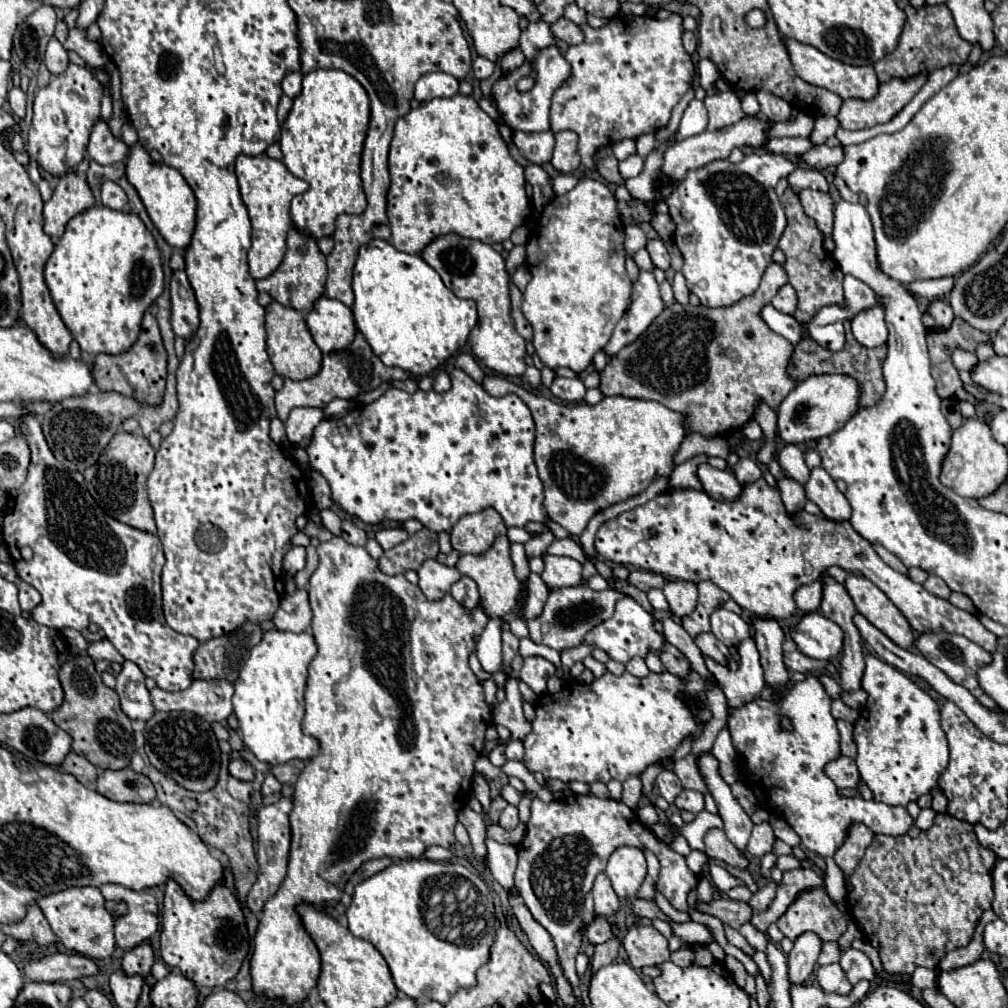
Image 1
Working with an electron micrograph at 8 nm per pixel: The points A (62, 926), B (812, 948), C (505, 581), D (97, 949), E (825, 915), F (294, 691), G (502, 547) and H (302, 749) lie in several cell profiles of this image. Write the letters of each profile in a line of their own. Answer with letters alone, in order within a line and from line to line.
A D
B
C G
E
F H

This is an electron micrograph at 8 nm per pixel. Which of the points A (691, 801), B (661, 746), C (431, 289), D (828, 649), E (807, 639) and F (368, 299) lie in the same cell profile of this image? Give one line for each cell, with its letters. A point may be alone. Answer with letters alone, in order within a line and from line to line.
A
B
C F
D E

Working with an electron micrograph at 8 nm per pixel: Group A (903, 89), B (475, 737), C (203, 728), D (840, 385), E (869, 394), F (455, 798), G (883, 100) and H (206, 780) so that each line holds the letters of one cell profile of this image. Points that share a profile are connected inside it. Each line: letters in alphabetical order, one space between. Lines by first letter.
A G
B F
C H
D
E

